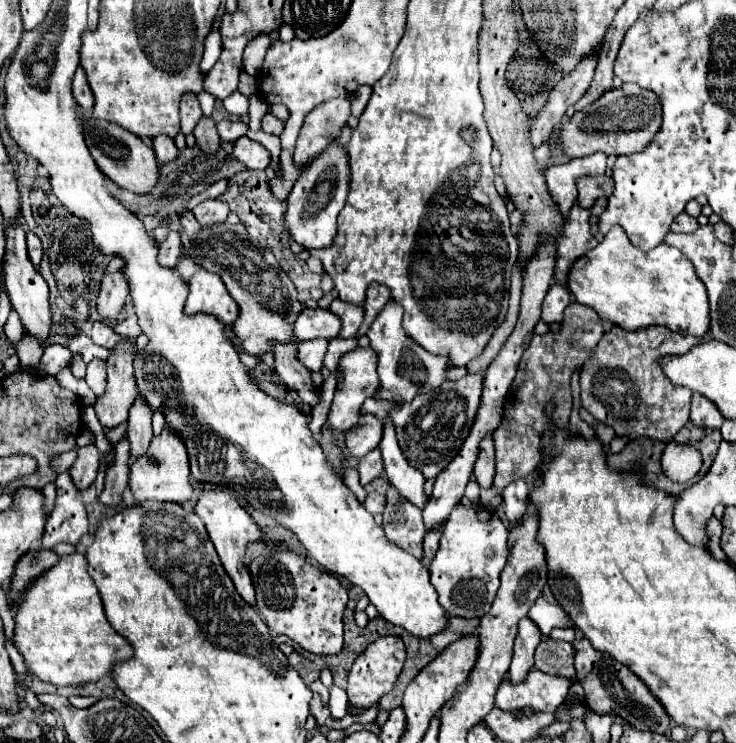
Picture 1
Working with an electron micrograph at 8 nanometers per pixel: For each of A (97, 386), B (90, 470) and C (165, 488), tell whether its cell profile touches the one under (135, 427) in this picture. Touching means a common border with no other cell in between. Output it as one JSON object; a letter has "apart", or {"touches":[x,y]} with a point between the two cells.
{"A":"apart","B":"apart","C":{"touches":[146,449]}}

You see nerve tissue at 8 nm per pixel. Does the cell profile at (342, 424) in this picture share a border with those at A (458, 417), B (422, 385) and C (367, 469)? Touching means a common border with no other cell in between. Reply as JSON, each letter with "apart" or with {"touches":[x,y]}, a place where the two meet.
{"A":{"touches":[363,403]},"B":{"touches":[376,369]},"C":"apart"}

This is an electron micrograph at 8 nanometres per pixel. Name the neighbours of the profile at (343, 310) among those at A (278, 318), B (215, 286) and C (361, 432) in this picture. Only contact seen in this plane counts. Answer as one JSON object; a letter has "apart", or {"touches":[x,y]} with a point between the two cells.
{"A":"apart","B":"apart","C":"apart"}

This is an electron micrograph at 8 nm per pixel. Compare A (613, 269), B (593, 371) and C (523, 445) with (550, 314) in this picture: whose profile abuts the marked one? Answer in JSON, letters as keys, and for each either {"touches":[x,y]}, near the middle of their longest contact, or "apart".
{"A":{"touches":[568,291]},"B":"apart","C":{"touches":[564,310]}}

